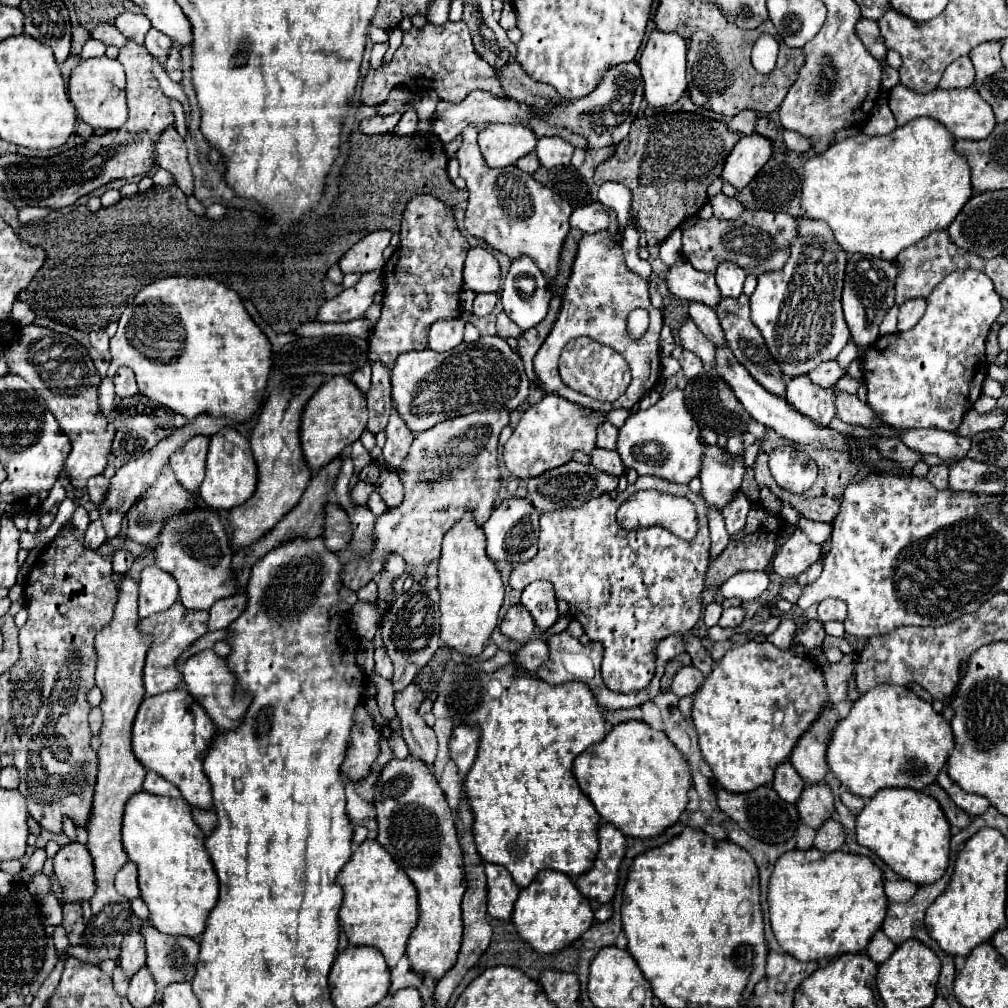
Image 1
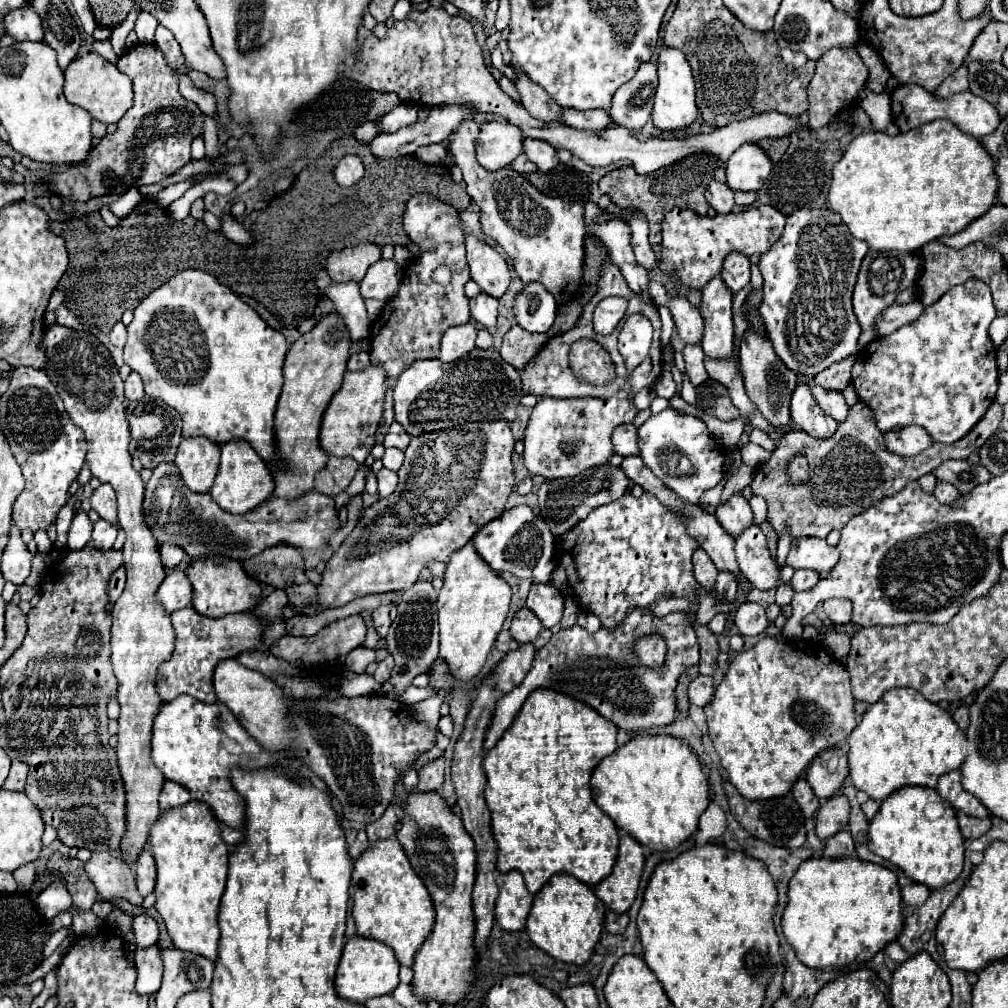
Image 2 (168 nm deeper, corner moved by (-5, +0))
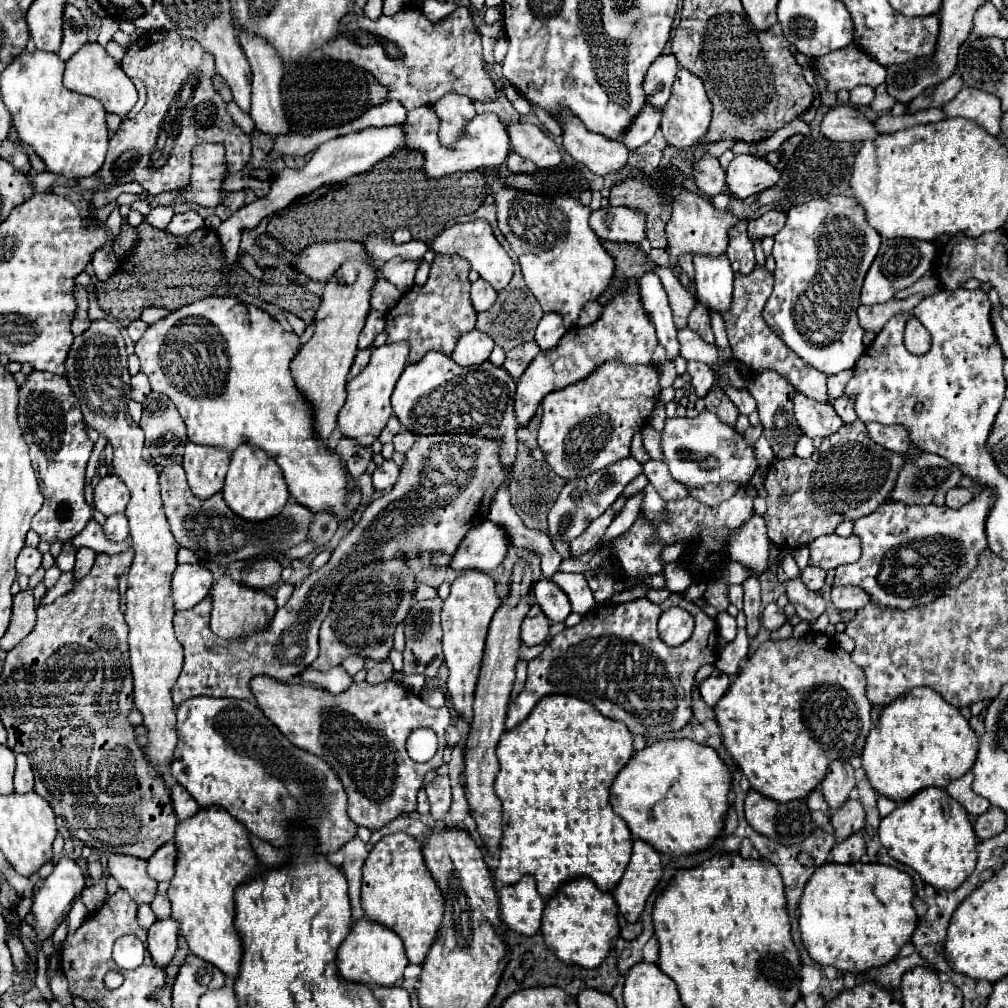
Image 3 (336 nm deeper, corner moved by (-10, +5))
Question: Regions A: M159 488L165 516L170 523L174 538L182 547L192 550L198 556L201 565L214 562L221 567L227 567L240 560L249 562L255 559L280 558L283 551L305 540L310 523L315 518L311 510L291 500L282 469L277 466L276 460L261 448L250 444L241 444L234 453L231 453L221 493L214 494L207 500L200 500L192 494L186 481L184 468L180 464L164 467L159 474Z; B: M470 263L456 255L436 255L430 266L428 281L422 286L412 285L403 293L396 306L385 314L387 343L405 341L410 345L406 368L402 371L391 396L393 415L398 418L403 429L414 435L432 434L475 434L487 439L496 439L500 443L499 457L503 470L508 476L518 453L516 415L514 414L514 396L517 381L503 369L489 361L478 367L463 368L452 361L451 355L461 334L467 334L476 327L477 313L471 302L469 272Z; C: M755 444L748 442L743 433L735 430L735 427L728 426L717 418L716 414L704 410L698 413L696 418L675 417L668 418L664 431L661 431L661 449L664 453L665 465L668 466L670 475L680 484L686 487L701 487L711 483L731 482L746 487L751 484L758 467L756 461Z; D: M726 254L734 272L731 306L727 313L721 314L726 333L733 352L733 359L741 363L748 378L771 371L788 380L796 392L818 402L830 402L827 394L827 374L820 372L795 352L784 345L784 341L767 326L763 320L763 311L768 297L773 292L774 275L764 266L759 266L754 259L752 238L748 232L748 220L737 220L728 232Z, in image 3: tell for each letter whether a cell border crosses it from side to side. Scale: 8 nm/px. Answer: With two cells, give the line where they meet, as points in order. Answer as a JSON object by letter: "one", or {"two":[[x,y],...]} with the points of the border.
{"A":{"two":[[221,492],[224,503],[231,511],[253,522],[276,515],[290,499]]},"B":{"two":[[450,357],[440,351],[431,349],[416,361],[409,363]]},"C":"one","D":{"two":[[757,263],[749,273],[734,273]]}}

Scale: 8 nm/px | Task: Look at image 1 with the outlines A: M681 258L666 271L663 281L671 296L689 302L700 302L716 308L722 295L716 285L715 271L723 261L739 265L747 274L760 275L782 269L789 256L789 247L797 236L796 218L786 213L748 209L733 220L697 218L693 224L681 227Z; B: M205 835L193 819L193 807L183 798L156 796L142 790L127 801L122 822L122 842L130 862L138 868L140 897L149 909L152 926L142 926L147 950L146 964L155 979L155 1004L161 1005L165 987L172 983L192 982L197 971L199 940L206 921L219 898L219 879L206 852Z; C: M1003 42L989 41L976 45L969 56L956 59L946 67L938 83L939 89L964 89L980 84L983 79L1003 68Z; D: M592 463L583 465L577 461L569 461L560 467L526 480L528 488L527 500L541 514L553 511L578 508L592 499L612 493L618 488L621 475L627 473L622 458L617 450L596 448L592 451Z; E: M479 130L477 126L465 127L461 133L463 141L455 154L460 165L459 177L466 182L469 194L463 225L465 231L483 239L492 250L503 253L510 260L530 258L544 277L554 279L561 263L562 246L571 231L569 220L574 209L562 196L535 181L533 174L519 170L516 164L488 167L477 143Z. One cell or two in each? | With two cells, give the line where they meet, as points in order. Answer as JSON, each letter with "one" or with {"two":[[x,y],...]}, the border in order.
{"A":{"two":[[682,258],[686,259],[698,270],[714,274]]},"B":{"two":[[152,926],[165,934],[184,935],[198,940]]},"C":{"two":[[969,55],[974,70],[975,83]]},"D":{"two":[[590,464],[604,472],[615,474],[619,477]]},"E":"one"}

